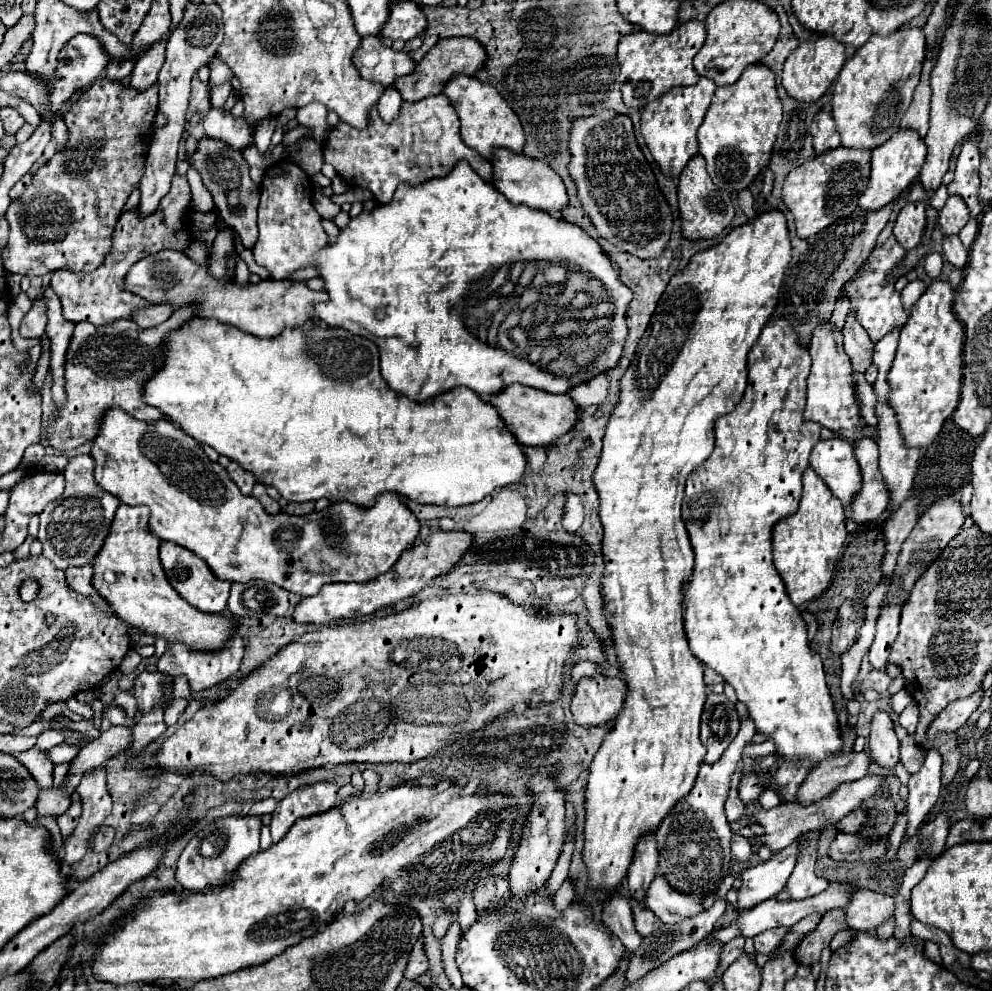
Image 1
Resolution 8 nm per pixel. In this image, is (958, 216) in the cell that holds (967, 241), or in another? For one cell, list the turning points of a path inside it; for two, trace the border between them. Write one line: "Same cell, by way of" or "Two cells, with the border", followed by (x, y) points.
Two cells, with the border (958, 234), (960, 233), (962, 228), (968, 223), (971, 216)

